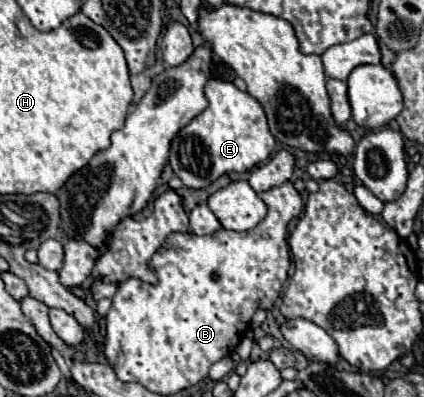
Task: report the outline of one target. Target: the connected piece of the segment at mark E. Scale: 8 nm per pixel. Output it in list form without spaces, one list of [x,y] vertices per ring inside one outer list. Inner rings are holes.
[[[210,79],[204,87],[208,107],[194,117],[172,141],[170,165],[190,189],[204,189],[224,173],[246,173],[266,161],[274,151],[274,137],[268,131],[264,109],[248,93],[230,81]]]

